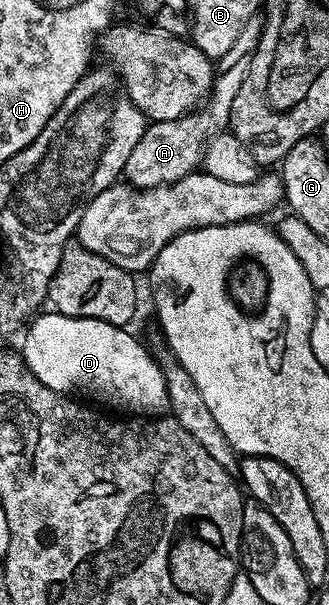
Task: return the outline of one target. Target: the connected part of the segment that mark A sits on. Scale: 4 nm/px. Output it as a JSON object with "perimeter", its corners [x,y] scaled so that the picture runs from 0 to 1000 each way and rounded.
{"perimeter":[[[772,28],[748,40],[748,46],[736,46],[736,53],[723,53],[723,66],[711,66],[699,86],[687,86],[687,93],[653,104],[644,154],[617,174],[578,188],[556,188],[541,198],[462,202],[441,213],[432,231],[419,231],[407,251],[395,251],[395,264],[383,264],[377,273],[371,294],[386,306],[416,314],[453,314],[553,298],[553,291],[568,288],[599,286],[638,231],[696,213],[711,159],[723,159],[723,145],[736,145],[736,132],[748,132],[760,99],[784,79],[793,48],[793,31]]]}

